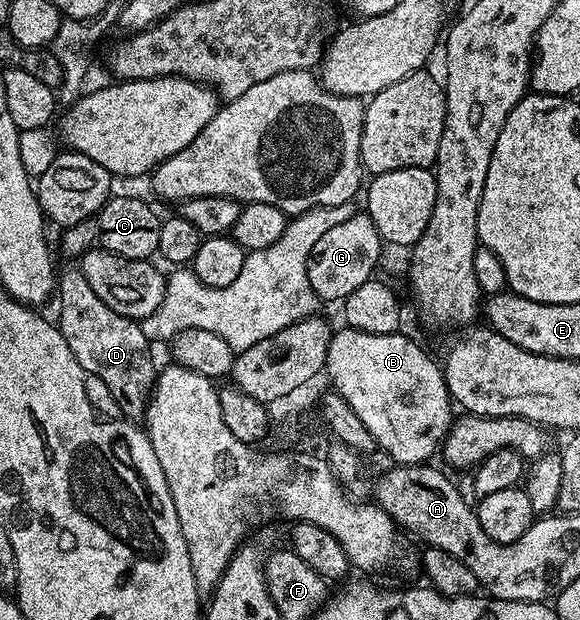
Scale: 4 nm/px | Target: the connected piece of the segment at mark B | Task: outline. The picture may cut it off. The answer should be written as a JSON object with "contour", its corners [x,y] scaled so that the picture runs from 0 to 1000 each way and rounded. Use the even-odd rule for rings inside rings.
{"contour":[[[603,529],[579,531],[571,540],[562,608],[571,608],[576,634],[584,635],[616,665],[617,674],[629,682],[629,690],[643,697],[643,710],[655,727],[662,726],[676,747],[690,752],[728,752],[752,737],[760,715],[771,703],[781,679],[781,650],[771,634],[764,611],[764,594],[714,552],[700,545],[695,535],[686,539],[645,539]]]}

